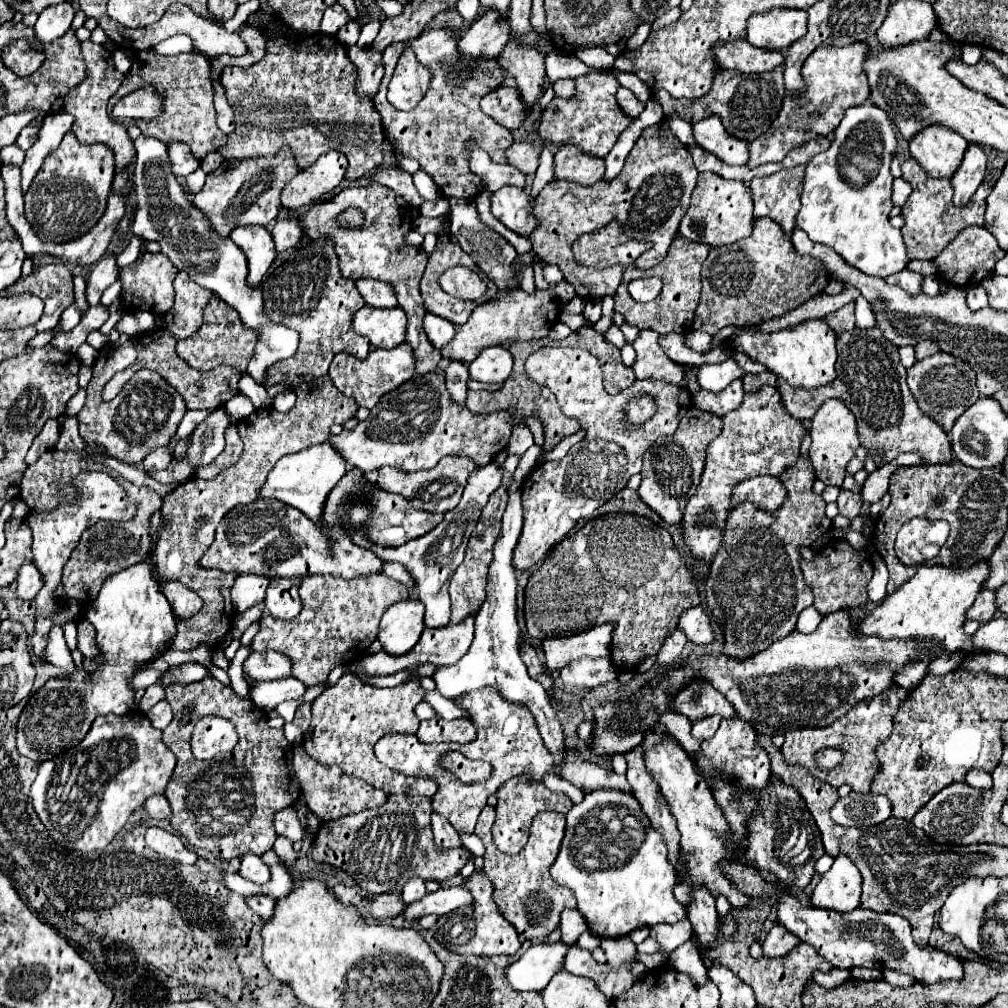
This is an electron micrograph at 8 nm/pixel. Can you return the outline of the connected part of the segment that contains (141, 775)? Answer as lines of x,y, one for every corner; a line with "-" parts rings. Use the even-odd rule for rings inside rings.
131,711
119,717
97,717
93,729
89,729
77,747
39,765
39,773
31,785
31,803
45,829
55,835
57,845
83,853
101,851
147,797
165,791
173,769
175,755
165,747
161,731
149,723
145,713
-
89,761
93,773
87,775

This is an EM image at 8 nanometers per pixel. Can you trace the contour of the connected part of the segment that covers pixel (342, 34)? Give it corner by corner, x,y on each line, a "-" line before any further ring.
349,21
345,27
339,29
337,39
345,45
355,45
357,39
359,39
359,31
361,31
361,25
357,21

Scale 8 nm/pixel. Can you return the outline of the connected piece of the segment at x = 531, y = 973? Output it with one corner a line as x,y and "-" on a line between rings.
531,945
523,957
505,969
505,977
515,991
541,993
551,977
563,969
567,945

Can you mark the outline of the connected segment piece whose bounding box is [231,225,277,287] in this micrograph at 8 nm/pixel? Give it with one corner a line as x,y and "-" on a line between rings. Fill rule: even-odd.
251,225
251,227
237,227
231,233
231,239
239,249
245,253
247,263
249,263
249,275
247,281
253,287
259,287
263,281
263,275
275,261
275,245
273,245
273,235
261,227
261,225

